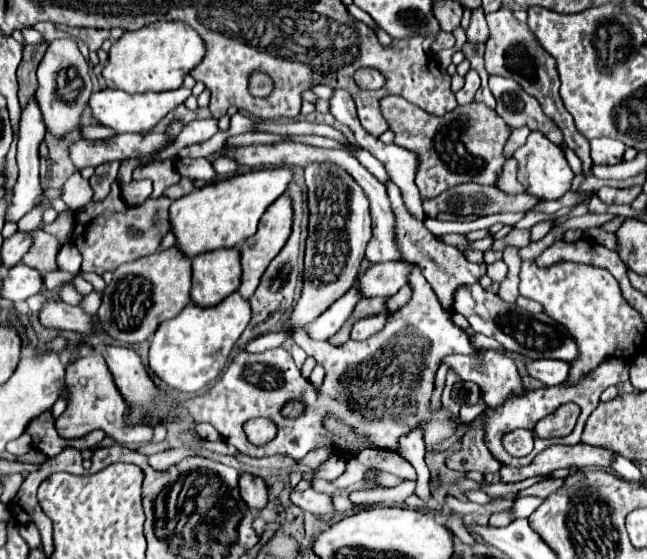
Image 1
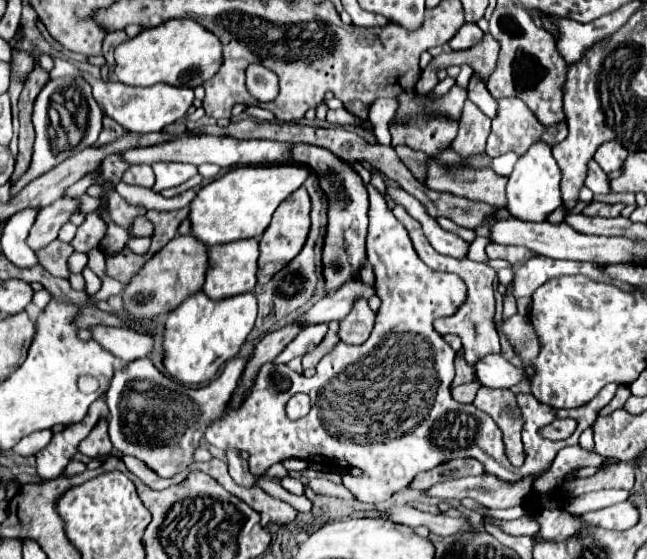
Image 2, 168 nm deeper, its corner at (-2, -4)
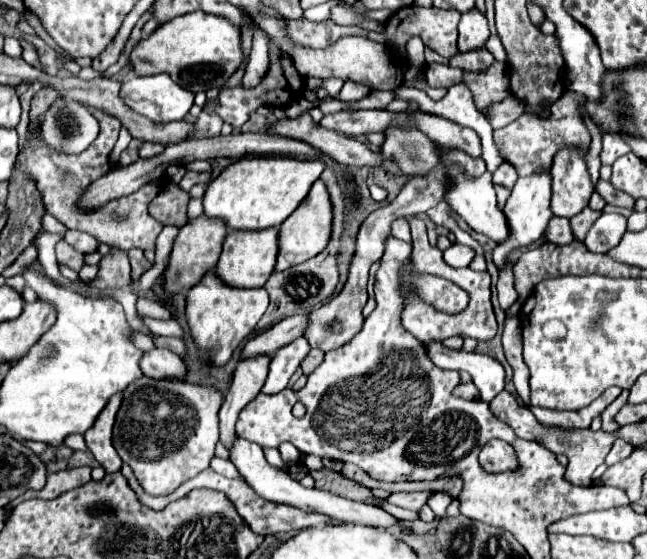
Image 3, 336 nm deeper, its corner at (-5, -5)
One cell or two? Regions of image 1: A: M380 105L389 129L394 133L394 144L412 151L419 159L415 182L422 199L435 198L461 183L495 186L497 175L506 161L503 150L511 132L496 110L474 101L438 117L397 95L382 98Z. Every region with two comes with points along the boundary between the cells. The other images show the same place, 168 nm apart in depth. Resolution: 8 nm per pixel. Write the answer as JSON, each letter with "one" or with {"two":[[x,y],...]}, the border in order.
{"A":"one"}

